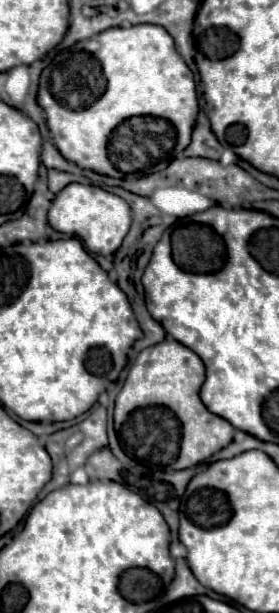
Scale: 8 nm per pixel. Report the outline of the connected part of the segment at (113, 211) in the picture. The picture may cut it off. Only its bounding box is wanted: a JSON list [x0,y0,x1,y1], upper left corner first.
[49,184,131,256]

